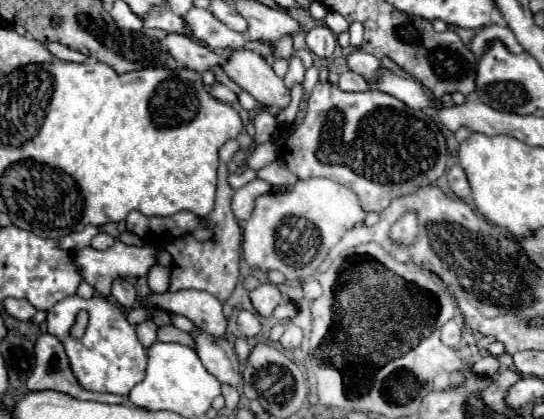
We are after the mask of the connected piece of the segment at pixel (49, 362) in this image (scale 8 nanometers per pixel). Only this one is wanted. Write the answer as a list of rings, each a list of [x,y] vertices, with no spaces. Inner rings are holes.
[[[42,333],[36,339],[34,353],[36,353],[36,367],[34,367],[32,377],[26,383],[28,391],[54,389],[54,391],[62,391],[62,393],[68,393],[84,401],[100,401],[100,403],[124,403],[126,401],[126,397],[120,397],[120,395],[94,393],[94,391],[82,389],[76,383],[72,369],[68,367],[68,357],[64,353],[62,343],[54,335]]]

